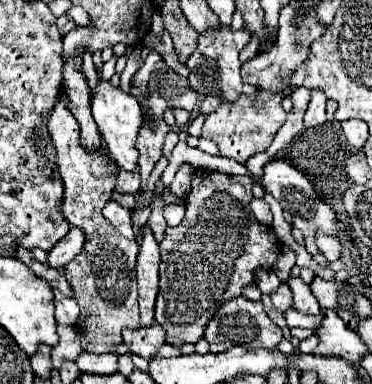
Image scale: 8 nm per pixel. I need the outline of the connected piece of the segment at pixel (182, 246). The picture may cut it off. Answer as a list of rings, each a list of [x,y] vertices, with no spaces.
[[[197,170],[193,174],[185,220],[177,228],[167,228],[159,244],[161,284],[155,320],[165,328],[169,344],[195,344],[203,338],[207,322],[219,308],[253,282],[257,268],[271,270],[275,266],[281,246],[273,230],[255,220],[249,208],[251,186],[253,180],[249,176],[227,176],[213,170]]]

